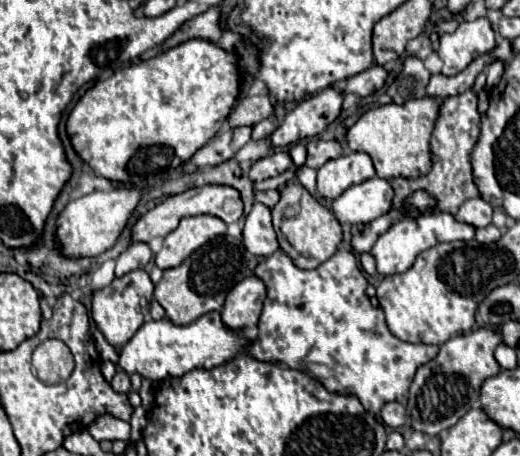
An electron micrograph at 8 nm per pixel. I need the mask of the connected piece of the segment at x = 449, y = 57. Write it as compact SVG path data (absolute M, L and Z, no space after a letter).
M487 18L461 22L455 32L439 36L439 58L443 60L443 74L455 76L467 68L475 58L495 48L495 32Z

